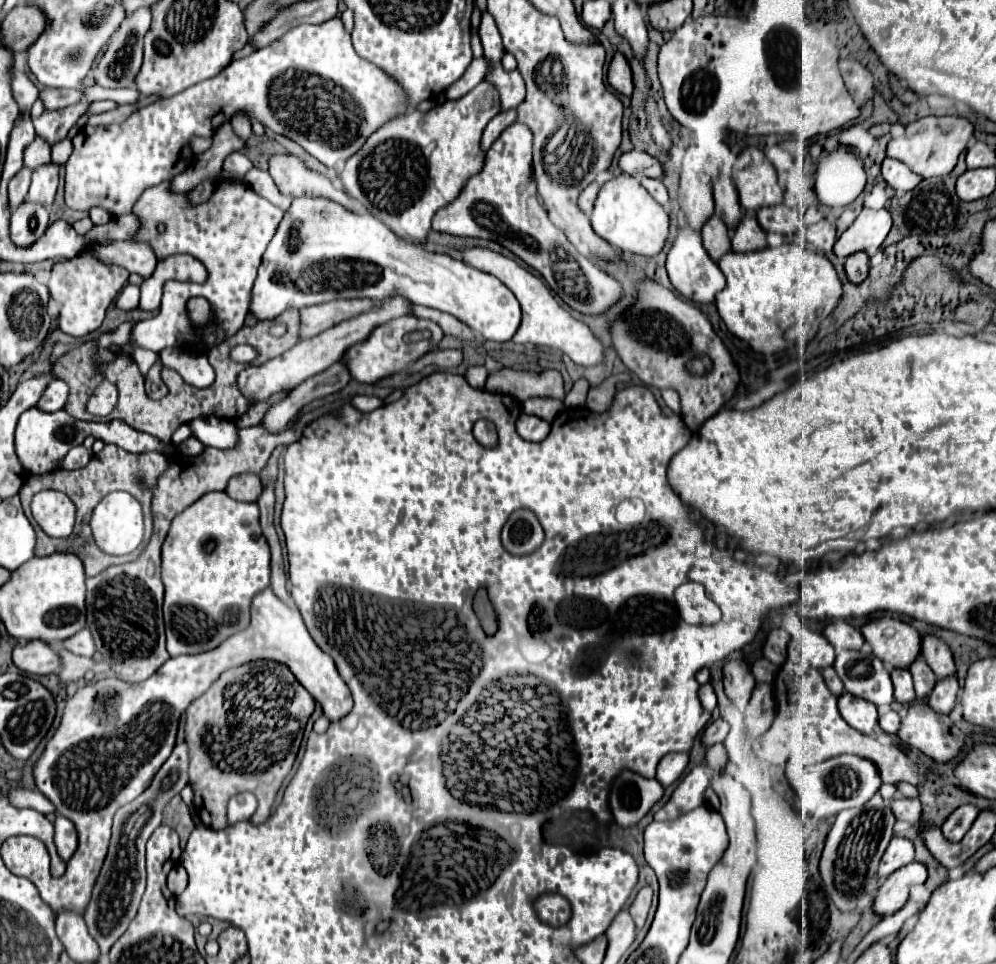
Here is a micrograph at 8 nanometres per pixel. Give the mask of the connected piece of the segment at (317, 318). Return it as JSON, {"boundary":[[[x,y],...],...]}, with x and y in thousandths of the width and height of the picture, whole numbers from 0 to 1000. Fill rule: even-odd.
{"boundary":[[[341,310],[341,312],[329,312],[329,314],[305,318],[301,323],[301,329],[303,329],[301,352],[315,350],[341,333],[347,333],[351,329],[357,329],[369,323],[373,316],[376,312],[371,310]]]}

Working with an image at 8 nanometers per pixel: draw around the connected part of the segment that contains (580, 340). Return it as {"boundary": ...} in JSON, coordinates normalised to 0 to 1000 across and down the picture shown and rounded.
{"boundary":[[[470,258],[464,262],[464,271],[468,271],[470,275],[474,275],[486,283],[500,287],[518,306],[518,310],[524,318],[524,335],[522,335],[518,348],[514,350],[516,356],[520,356],[520,358],[534,356],[538,360],[558,362],[562,366],[568,366],[578,379],[584,379],[584,381],[596,381],[606,374],[606,358],[598,352],[598,348],[590,341],[588,335],[576,331],[568,321],[562,318],[562,314],[554,308],[552,300],[544,294],[542,287],[534,285],[532,281],[522,277],[518,271],[508,269],[490,258]]]}

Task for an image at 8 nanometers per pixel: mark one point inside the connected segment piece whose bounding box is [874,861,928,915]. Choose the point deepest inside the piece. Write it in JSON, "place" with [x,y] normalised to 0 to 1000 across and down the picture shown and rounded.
{"place":[896,928]}

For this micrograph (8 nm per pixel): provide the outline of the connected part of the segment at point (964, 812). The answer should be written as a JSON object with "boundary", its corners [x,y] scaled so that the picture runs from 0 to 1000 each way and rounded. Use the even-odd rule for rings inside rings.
{"boundary":[[[966,835],[962,837],[950,852],[948,856],[944,858],[946,860],[946,866],[956,872],[956,874],[962,874],[966,872],[966,868],[972,864],[972,860],[976,858],[976,854],[980,852],[984,839],[980,835]]]}

